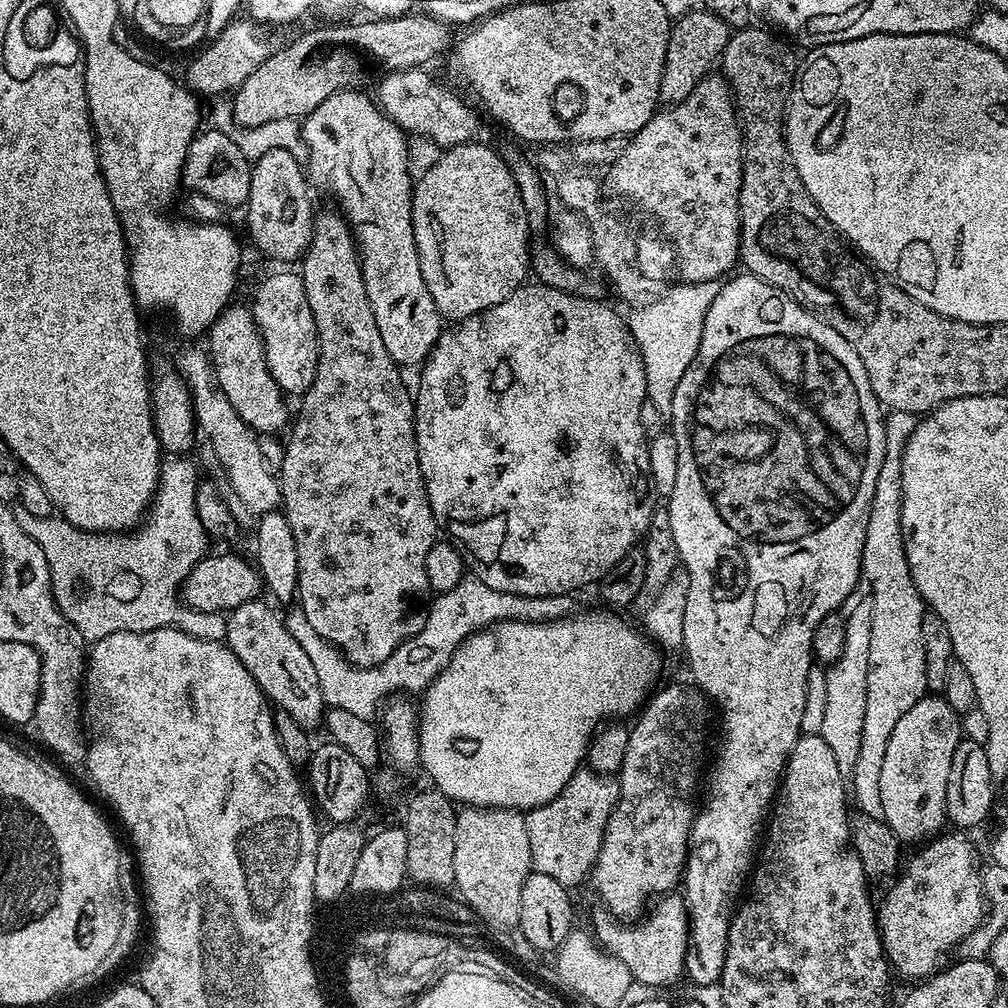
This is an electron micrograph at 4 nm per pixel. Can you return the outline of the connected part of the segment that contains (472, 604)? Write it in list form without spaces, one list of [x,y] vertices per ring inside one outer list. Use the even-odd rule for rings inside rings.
[[[468,574],[454,590],[441,592],[428,605],[428,617],[418,634],[414,634],[406,642],[373,668],[356,668],[344,657],[344,653],[336,648],[310,622],[306,622],[306,614],[299,610],[287,613],[286,623],[290,634],[294,634],[294,642],[306,650],[310,662],[314,662],[314,674],[318,674],[318,686],[322,686],[322,698],[328,708],[346,710],[358,718],[372,720],[381,711],[382,705],[393,694],[423,693],[444,667],[452,661],[458,645],[468,636],[480,632],[484,628],[497,624],[499,620],[558,620],[573,611],[573,597],[567,596],[519,596],[509,592],[494,590],[494,586],[486,586],[486,582],[477,580],[475,575]]]

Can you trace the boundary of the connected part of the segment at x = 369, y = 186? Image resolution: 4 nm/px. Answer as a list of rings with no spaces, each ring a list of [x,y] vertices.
[[[364,90],[335,92],[326,98],[326,102],[322,102],[322,106],[318,106],[318,110],[303,117],[302,131],[308,147],[306,175],[315,191],[317,188],[336,199],[335,207],[354,229],[366,298],[370,302],[370,310],[374,310],[374,322],[378,322],[378,334],[382,334],[382,343],[386,345],[390,358],[401,366],[420,366],[431,356],[432,348],[438,342],[442,317],[434,306],[434,298],[430,298],[430,290],[426,290],[426,278],[422,278],[418,246],[414,242],[414,176],[408,173],[409,137],[384,113],[373,97],[372,100]]]

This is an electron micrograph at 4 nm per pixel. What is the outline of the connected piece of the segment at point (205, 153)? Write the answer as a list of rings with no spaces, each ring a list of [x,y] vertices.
[[[204,130],[190,142],[182,184],[185,189],[193,188],[191,191],[195,195],[210,198],[224,210],[236,208],[239,204],[241,207],[248,203],[251,177],[252,164],[235,145],[229,133]]]

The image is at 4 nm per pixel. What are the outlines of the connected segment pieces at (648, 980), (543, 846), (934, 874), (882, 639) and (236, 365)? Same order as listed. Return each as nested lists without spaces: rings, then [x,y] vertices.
[[[664,894],[656,902],[652,909],[647,909],[649,912],[645,920],[637,919],[632,922],[637,924],[629,928],[624,925],[627,923],[604,910],[600,910],[590,926],[596,944],[608,955],[620,959],[637,985],[645,984],[648,988],[664,988],[679,976],[683,977],[688,957],[688,906],[683,895]]]
[[[591,770],[576,772],[570,778],[570,782],[566,782],[558,798],[543,804],[541,808],[533,808],[524,816],[526,834],[530,834],[530,858],[533,869],[548,875],[549,878],[554,878],[554,882],[562,882],[562,886],[569,890],[575,889],[575,884],[580,884],[583,880],[585,883],[600,853],[606,822],[618,801],[620,801],[620,786],[612,776],[600,776]]]
[[[937,835],[923,845],[921,852],[916,852],[908,860],[908,865],[891,881],[892,885],[884,892],[876,908],[876,925],[880,927],[880,940],[884,944],[884,954],[889,965],[900,976],[910,982],[920,982],[937,970],[945,967],[944,952],[951,953],[957,944],[973,928],[984,923],[986,903],[981,884],[981,869],[976,869],[976,852],[967,840],[967,835]]]
[[[910,412],[887,413],[884,437],[888,451],[884,454],[882,470],[878,470],[860,563],[866,584],[868,580],[867,591],[873,598],[874,612],[873,629],[870,630],[865,721],[862,723],[861,749],[850,777],[850,790],[855,807],[870,814],[870,818],[879,820],[884,819],[878,781],[882,775],[882,761],[886,758],[886,742],[890,742],[890,734],[894,734],[894,726],[898,726],[902,714],[906,714],[906,710],[910,710],[910,706],[914,706],[914,702],[928,692],[926,654],[922,650],[922,618],[926,605],[910,578],[901,522],[900,453],[904,451],[908,435],[915,430],[917,423],[917,417]]]
[[[233,303],[225,308],[222,315],[212,323],[206,333],[206,351],[214,369],[214,377],[220,389],[226,394],[230,406],[238,410],[242,422],[251,426],[257,434],[280,434],[289,427],[290,412],[286,393],[274,382],[266,366],[264,339],[260,337],[260,327],[254,322],[251,307]]]

